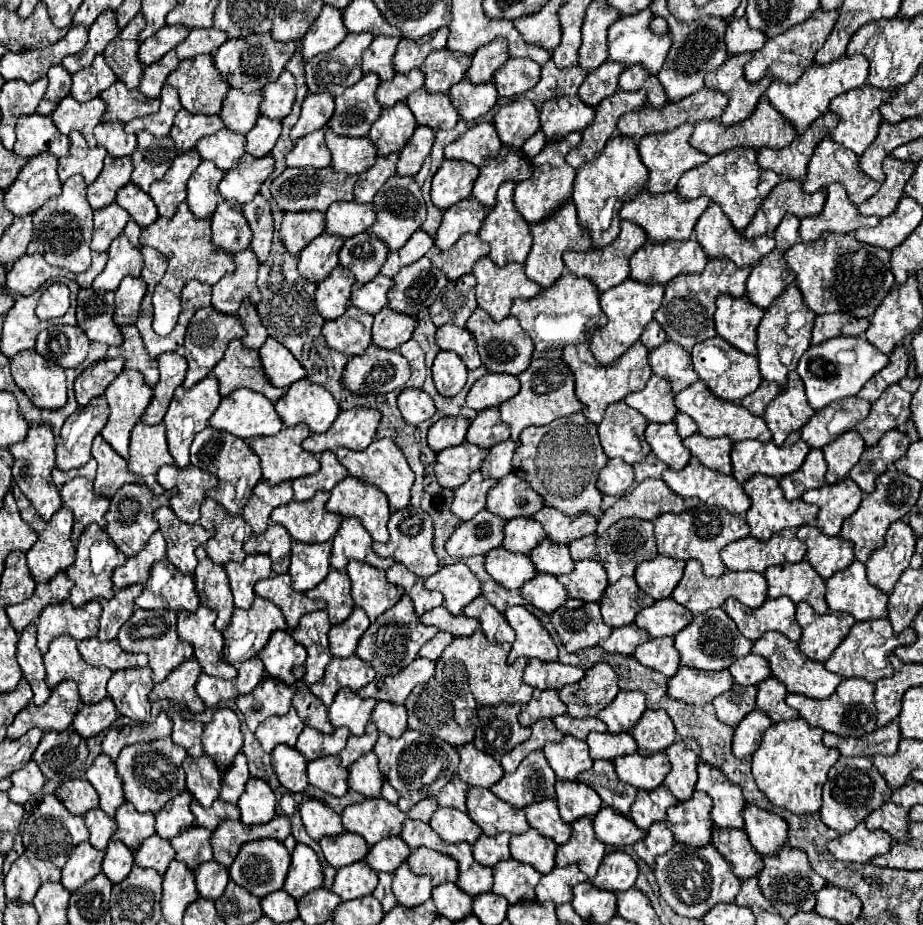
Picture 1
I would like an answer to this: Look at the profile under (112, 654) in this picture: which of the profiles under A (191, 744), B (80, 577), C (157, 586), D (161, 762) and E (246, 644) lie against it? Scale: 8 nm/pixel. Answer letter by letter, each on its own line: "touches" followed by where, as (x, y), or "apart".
A: apart
B: apart
C: apart
D: apart
E: apart

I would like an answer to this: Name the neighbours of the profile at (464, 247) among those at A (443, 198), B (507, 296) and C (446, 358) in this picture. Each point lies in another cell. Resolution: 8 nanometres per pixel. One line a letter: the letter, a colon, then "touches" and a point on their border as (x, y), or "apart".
A: apart
B: touches (477, 260)
C: apart

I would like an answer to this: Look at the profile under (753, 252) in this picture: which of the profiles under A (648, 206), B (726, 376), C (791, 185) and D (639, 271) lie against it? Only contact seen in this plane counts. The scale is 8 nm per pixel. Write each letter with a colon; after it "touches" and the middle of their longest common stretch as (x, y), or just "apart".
A: touches (698, 218)
B: apart
C: touches (757, 236)
D: touches (700, 246)

